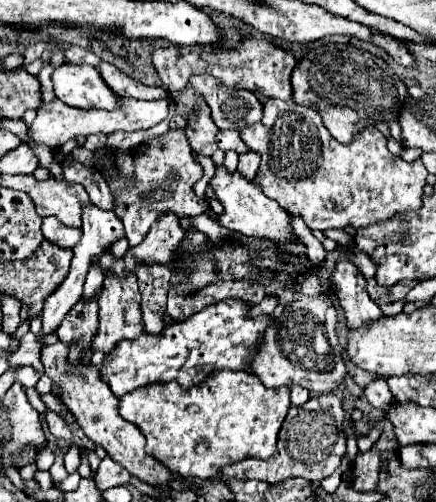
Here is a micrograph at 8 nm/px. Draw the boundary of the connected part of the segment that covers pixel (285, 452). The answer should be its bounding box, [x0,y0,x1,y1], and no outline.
[221,395,347,485]

